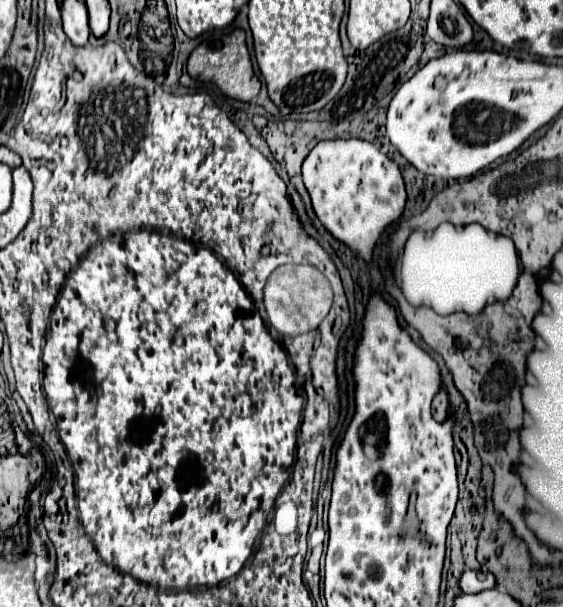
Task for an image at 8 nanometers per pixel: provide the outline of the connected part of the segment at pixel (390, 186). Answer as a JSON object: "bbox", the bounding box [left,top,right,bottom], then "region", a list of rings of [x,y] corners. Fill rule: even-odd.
{"bbox":[302,140,406,260],"region":[[[324,140],[316,144],[302,164],[302,178],[320,222],[364,260],[370,260],[382,230],[400,218],[406,204],[400,168],[364,140]]]}

